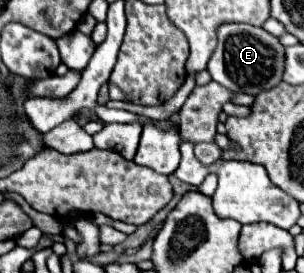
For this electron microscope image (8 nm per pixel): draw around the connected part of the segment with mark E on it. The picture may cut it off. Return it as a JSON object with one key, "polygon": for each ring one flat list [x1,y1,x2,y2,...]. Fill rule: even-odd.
{"polygon":[[223,24,217,34,219,44,207,64,207,70,215,82,233,92,245,92,253,96,281,82,281,74,285,70,285,46,277,36,251,24]]}

